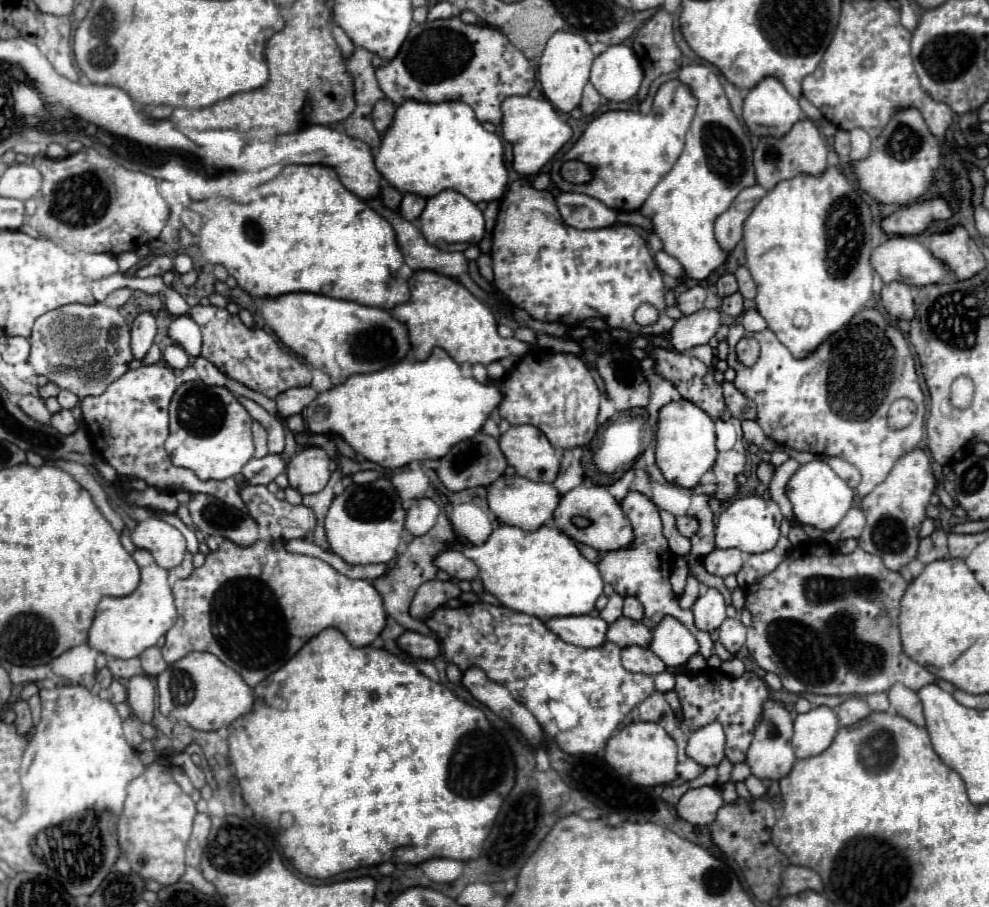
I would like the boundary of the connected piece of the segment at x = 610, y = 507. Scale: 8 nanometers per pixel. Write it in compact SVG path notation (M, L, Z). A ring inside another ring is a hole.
M578 485L572 491L568 491L566 495L562 495L560 505L554 511L554 525L568 535L570 539L590 545L594 547L598 553L606 553L606 551L618 551L618 549L626 549L630 547L630 543L634 541L634 531L630 527L630 521L626 519L620 503L602 487L586 487L586 485ZM574 517L584 517L590 521L588 527L576 527L574 525Z

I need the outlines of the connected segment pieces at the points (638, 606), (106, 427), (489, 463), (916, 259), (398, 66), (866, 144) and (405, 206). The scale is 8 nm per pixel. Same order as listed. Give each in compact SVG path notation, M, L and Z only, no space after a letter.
M626 597L624 599L624 617L640 621L644 617L644 607L636 597Z
M148 365L138 367L136 371L126 371L126 375L116 379L102 395L84 397L80 401L82 419L96 455L100 455L120 475L140 477L152 487L164 491L184 489L188 493L208 493L232 507L244 509L238 487L232 481L202 481L190 469L170 463L164 441L169 435L168 408L176 387L176 373L172 367Z
M478 431L472 439L456 443L442 459L438 459L436 473L448 491L462 491L468 487L488 487L490 483L494 483L494 475L498 479L504 473L506 465L508 465L506 457L502 455L498 441L494 437Z
M890 237L888 241L884 241L882 245L878 245L872 251L870 265L882 277L884 283L902 281L902 283L912 285L912 287L924 287L924 285L938 283L948 271L946 265L942 261L934 259L932 253L924 245L920 245L914 237Z
M478 25L478 27L462 27L466 35L470 35L470 47L474 47L474 59L466 63L466 71L462 75L454 75L454 79L442 79L442 83L406 83L406 59L402 55L396 55L390 63L384 63L378 71L378 83L388 99L392 99L396 105L404 103L406 99L426 101L426 103L440 103L440 101L462 101L470 105L476 113L476 119L480 123L494 123L500 125L502 113L500 103L510 95L528 95L528 91L534 87L536 73L532 63L526 59L522 51L518 51L502 31Z
M854 129L850 131L850 143L852 143L852 151L850 151L850 159L856 161L856 159L864 159L868 153L870 153L870 135L862 129Z
M406 193L402 203L400 203L400 215L408 221L414 221L420 217L422 213L422 207L426 207L426 199L420 197L420 195L412 195L412 193Z

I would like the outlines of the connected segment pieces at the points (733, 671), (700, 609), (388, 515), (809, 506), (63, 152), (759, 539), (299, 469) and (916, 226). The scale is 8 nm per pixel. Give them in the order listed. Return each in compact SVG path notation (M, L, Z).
M740 659L724 661L720 669L722 669L726 675L730 675L730 677L742 677L742 675L744 675L744 663L742 663Z
M706 589L698 597L698 601L694 603L692 613L694 613L696 629L712 633L726 619L726 603L724 603L724 597L716 589Z
M382 477L366 485L350 485L342 495L334 497L330 511L326 515L324 527L330 549L340 555L350 565L372 565L390 563L396 555L402 531L404 531L406 511L392 483Z
M818 459L800 465L800 469L790 477L790 481L786 485L786 495L794 507L794 513L800 519L800 523L814 525L820 531L828 531L828 529L836 527L854 503L854 489L850 489L846 485L846 481L842 481L826 463L822 463Z
M52 143L52 145L48 145L48 149L46 149L46 157L50 157L50 159L66 159L66 157L70 157L72 153L64 147L64 145L60 145L60 143Z
M746 495L734 499L718 517L716 523L716 547L720 549L740 549L744 553L764 553L774 549L780 537L782 513L772 499L762 499L760 495Z
M308 447L298 451L286 467L290 487L300 491L302 495L322 491L330 479L328 463L330 459L320 447Z
M932 197L900 207L882 219L880 227L886 235L920 235L934 221L948 221L952 215L954 211L944 197Z

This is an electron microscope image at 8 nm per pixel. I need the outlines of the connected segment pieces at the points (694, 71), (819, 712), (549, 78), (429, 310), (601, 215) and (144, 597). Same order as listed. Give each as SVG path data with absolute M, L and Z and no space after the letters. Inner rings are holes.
M686 65L674 73L658 77L650 85L648 97L654 99L660 83L678 79L692 95L698 99L698 109L686 135L686 147L672 167L672 171L654 187L646 203L640 207L644 217L652 219L654 233L662 239L664 251L676 257L684 269L686 279L704 281L714 271L718 271L730 251L718 247L714 239L714 219L728 211L730 203L746 187L756 185L754 165L752 165L752 145L750 139L730 109L724 89L714 71L706 65Z
M816 707L794 719L794 737L792 747L796 759L820 755L830 747L838 731L836 713L830 707Z
M558 31L548 39L542 59L540 59L540 65L538 65L538 81L542 85L544 97L552 103L552 107L556 111L570 113L572 109L576 109L580 105L582 89L588 81L592 59L594 59L594 55L590 51L590 45L582 35Z
M414 271L408 285L412 295L410 301L394 307L392 315L408 327L412 353L418 361L426 361L434 347L442 347L458 365L490 365L508 355L520 357L530 351L528 343L522 343L518 339L502 339L498 335L491 308L478 301L464 285L452 281L450 277L434 271Z
M560 193L556 205L562 221L574 229L600 229L616 221L616 211L584 193Z
M136 549L132 557L140 567L140 585L126 597L104 597L98 603L94 623L88 631L88 645L114 659L138 657L148 647L154 647L156 641L176 623L176 607L168 585L168 571L156 565L150 551Z

